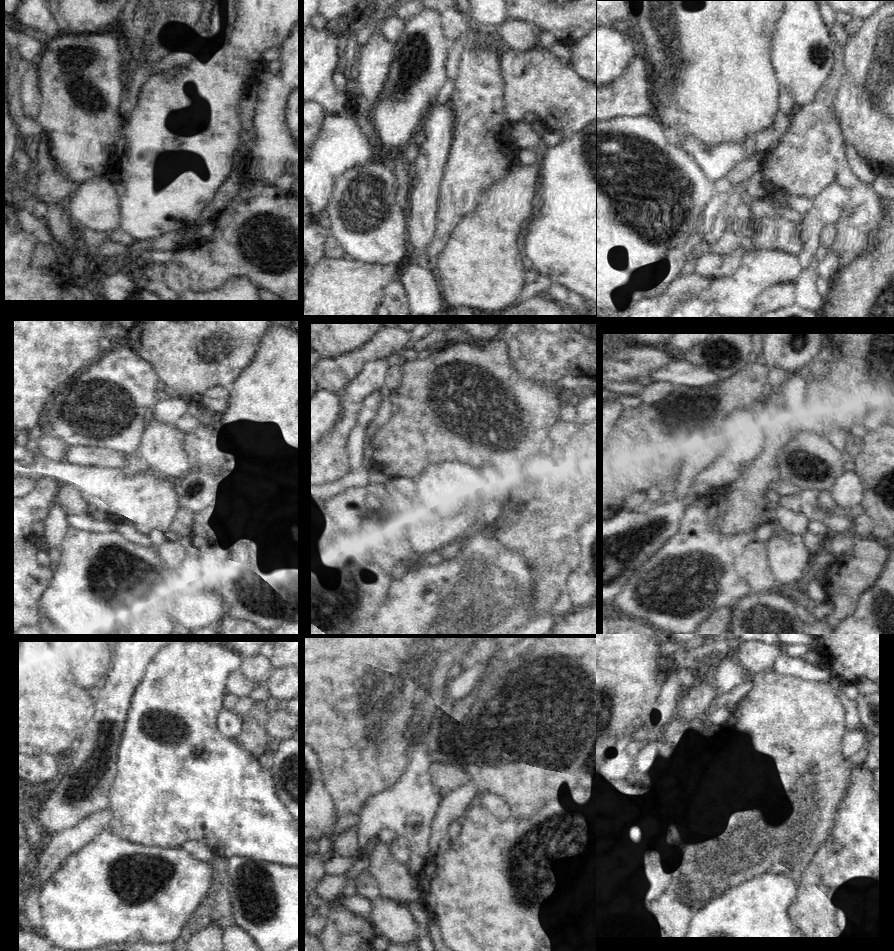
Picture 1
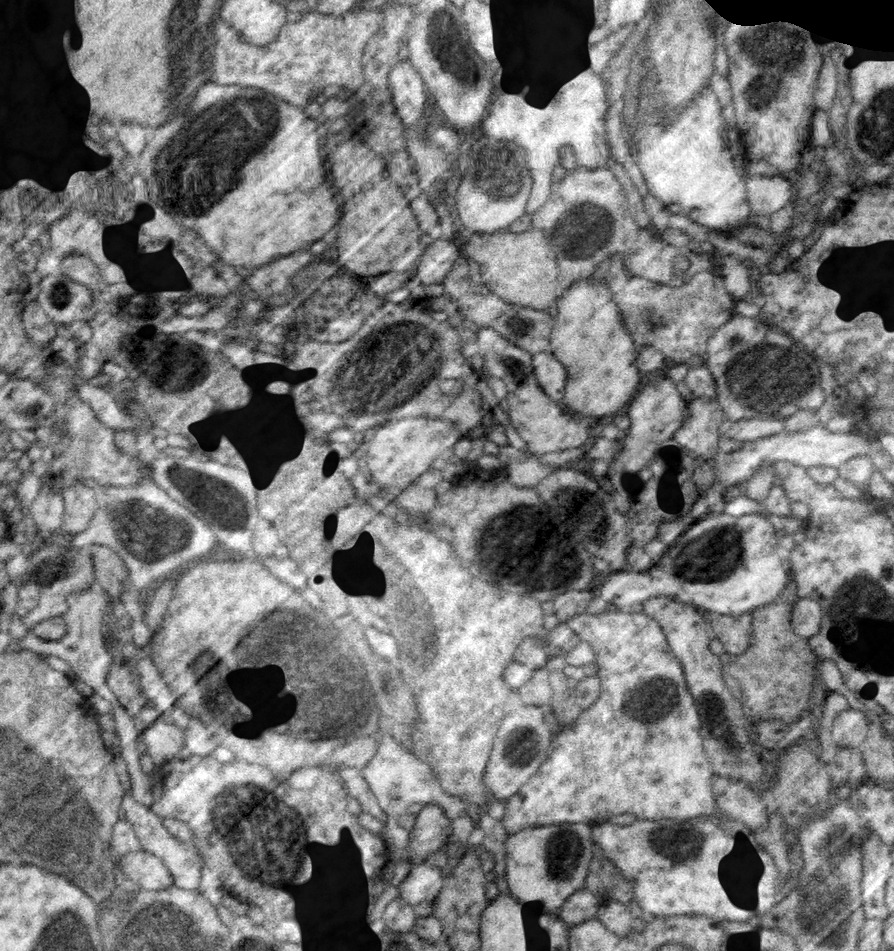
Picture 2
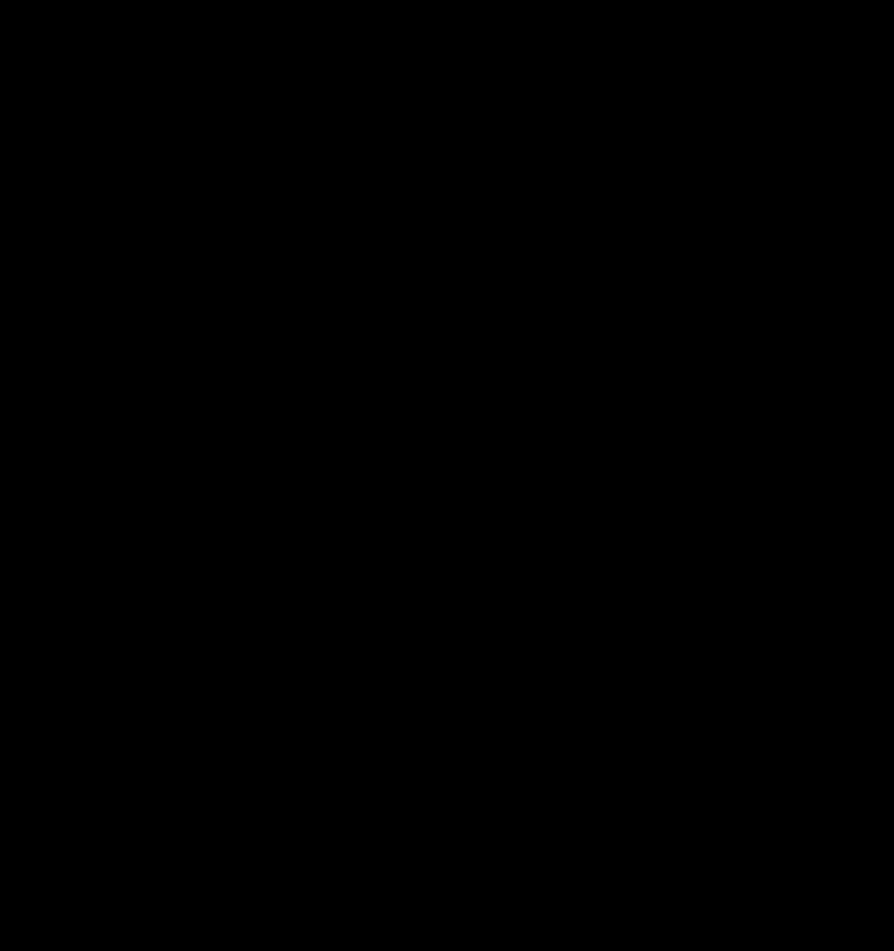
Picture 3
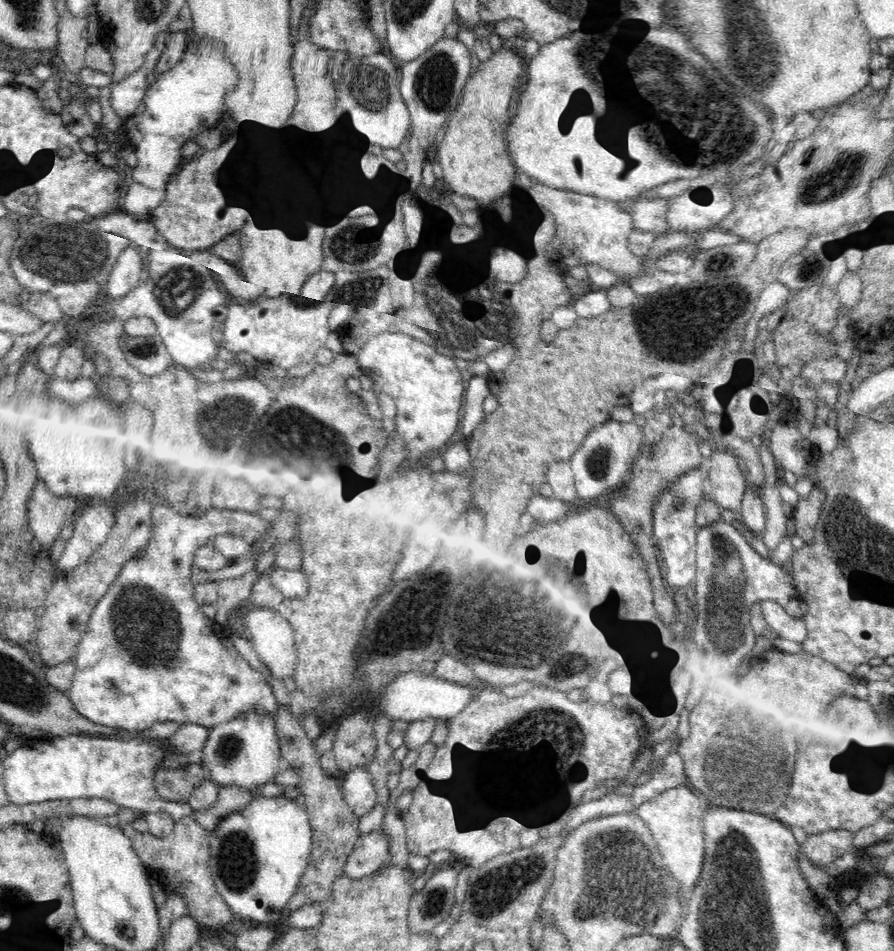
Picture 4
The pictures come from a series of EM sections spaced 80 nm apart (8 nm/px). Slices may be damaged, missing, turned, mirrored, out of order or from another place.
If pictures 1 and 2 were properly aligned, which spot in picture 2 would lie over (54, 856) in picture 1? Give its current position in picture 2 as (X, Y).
(764, 823)

